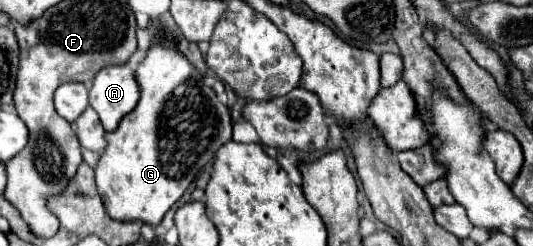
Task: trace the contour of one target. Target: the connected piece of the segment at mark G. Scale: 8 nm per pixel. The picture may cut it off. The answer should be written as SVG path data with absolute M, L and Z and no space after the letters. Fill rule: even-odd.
M152 46L144 62L136 70L140 84L140 100L136 108L126 114L114 132L106 134L108 148L102 152L96 170L96 186L106 206L106 214L118 222L144 222L158 226L164 214L180 200L184 190L196 178L200 168L212 162L222 144L232 140L232 118L226 104L218 102L212 88L202 80L202 74L186 64L186 58L178 50Z

